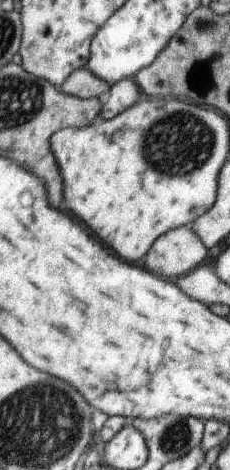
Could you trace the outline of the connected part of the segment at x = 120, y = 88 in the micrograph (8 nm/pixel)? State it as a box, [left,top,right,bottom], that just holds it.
[102,78,140,120]

